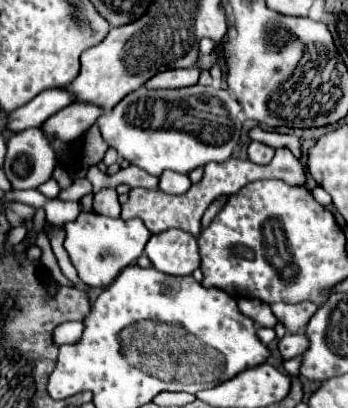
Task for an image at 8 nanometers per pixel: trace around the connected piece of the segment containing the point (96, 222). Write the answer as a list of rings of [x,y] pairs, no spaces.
[[[80,214],[74,222],[66,222],[66,250],[74,268],[78,270],[80,280],[86,286],[106,288],[114,282],[122,268],[134,264],[142,254],[144,246],[150,240],[150,230],[144,226],[142,220],[122,220],[122,218],[108,218],[102,214]]]

